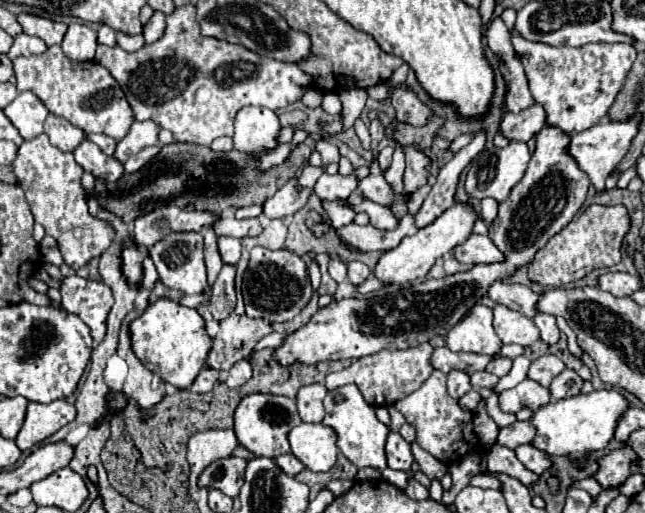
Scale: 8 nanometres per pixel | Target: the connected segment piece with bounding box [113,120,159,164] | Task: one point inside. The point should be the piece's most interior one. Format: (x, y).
(141, 134)

